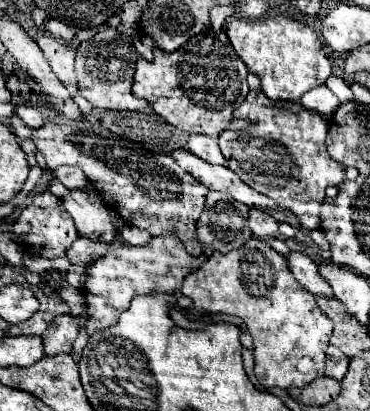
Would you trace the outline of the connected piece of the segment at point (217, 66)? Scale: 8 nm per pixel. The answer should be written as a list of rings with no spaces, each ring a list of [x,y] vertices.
[[[207,29],[191,37],[183,47],[167,53],[159,47],[153,49],[155,59],[139,59],[135,65],[133,95],[151,103],[167,123],[185,133],[219,135],[223,129],[245,129],[245,121],[235,119],[233,111],[247,97],[247,65],[235,53],[225,31],[215,33]]]

